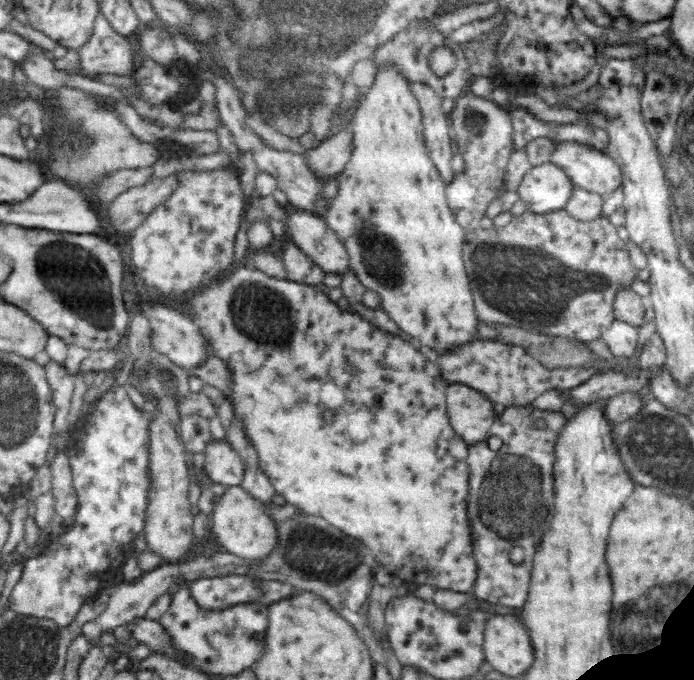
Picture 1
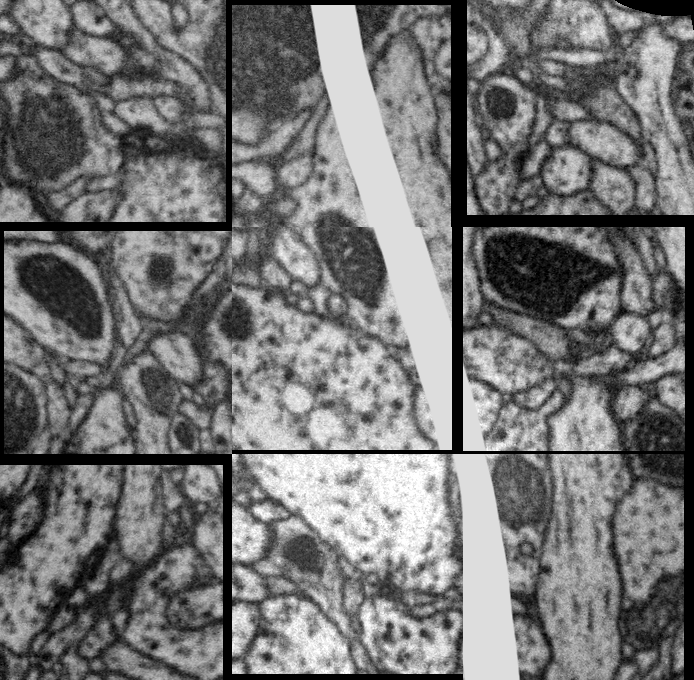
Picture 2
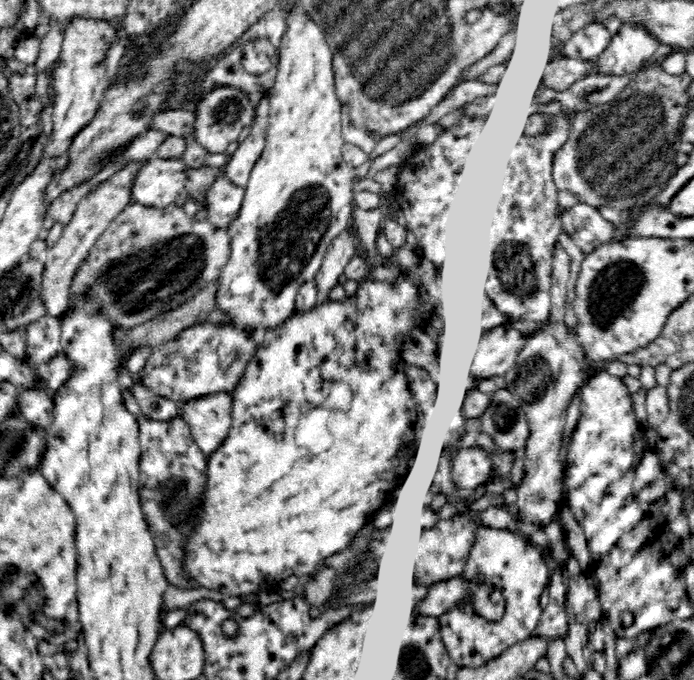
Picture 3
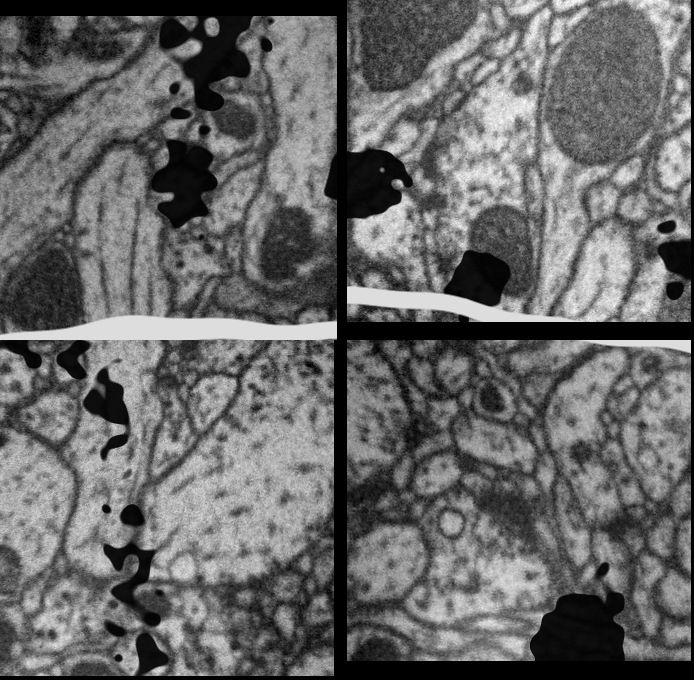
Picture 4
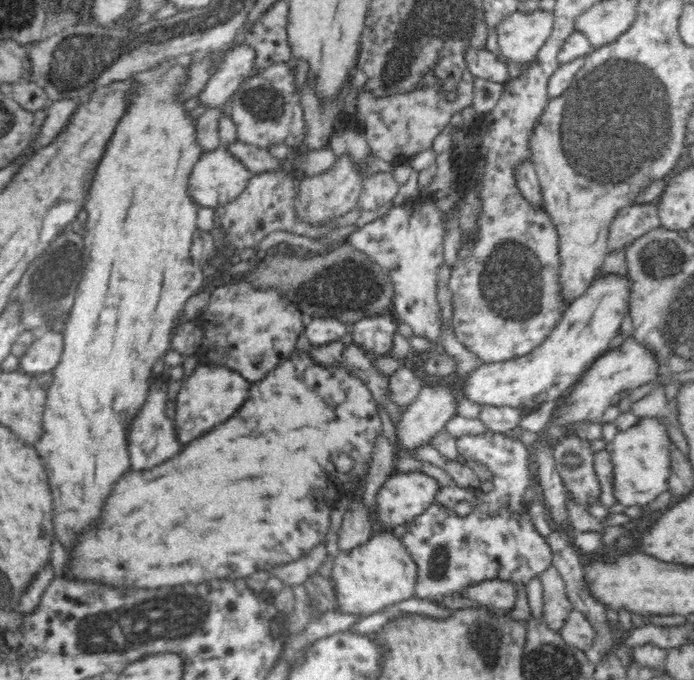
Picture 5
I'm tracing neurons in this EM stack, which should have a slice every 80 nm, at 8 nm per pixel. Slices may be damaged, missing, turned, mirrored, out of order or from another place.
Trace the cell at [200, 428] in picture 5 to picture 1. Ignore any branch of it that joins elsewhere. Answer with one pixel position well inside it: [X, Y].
[470, 414]

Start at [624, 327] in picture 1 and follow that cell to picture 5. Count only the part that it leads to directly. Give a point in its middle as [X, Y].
[44, 356]

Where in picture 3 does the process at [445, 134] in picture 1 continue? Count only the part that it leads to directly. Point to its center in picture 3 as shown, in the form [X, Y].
[239, 169]

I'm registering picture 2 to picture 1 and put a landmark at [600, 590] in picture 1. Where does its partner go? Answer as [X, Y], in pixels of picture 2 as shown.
[604, 587]

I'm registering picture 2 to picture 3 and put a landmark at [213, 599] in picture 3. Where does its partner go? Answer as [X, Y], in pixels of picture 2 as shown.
[450, 598]

